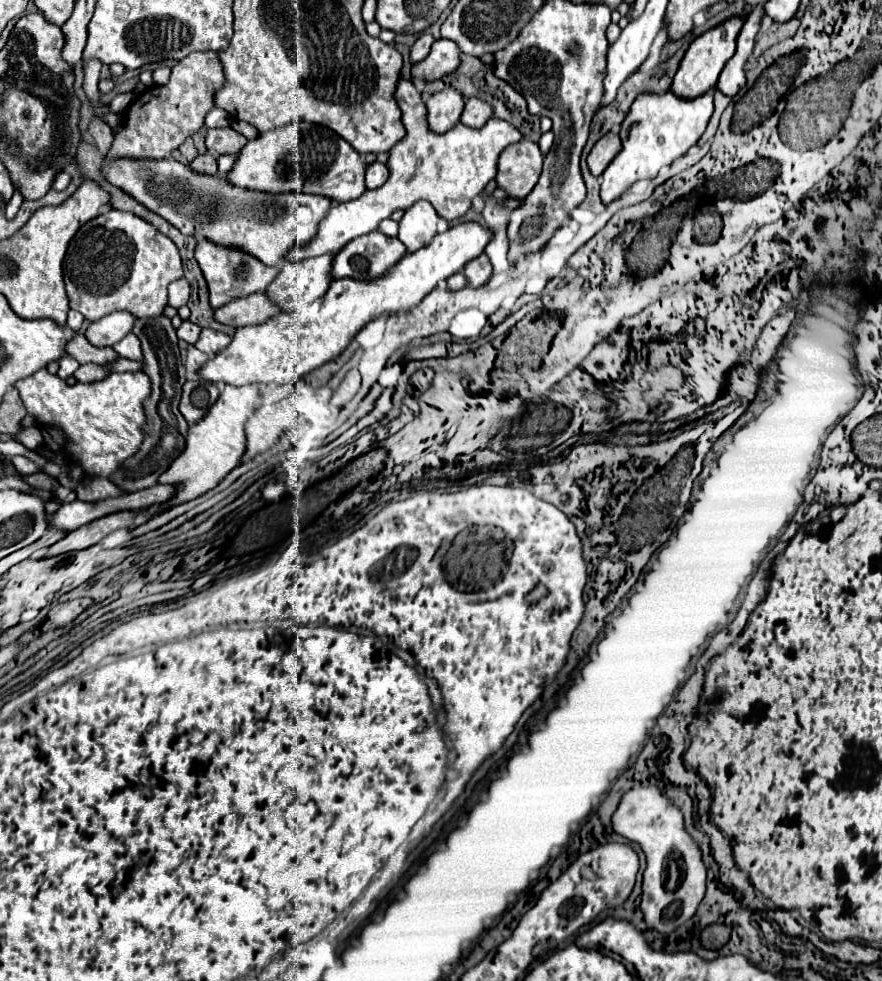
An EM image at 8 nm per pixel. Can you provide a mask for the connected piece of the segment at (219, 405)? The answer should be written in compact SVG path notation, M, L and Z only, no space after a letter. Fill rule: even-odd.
M225 386L219 400L209 408L207 416L189 428L187 448L181 452L179 458L173 460L167 472L159 478L161 484L181 484L181 492L177 492L177 504L193 500L207 490L215 488L235 466L239 466L241 456L245 454L247 434L245 422L253 414L255 400L261 398L261 386Z

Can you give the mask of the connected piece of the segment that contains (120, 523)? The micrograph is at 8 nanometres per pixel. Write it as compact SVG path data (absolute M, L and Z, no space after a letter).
M123 510L123 512L115 512L115 514L109 514L109 516L97 518L91 524L85 524L85 526L81 526L77 530L69 532L65 538L61 538L57 544L53 544L49 548L49 556L89 548L89 546L101 542L107 534L111 534L111 532L115 532L119 528L129 528L139 514L141 512L137 512L137 510Z

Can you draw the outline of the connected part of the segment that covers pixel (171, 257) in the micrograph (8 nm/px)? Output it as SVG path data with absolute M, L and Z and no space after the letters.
M111 208L79 228L79 232L69 244L63 262L63 274L65 274L69 306L73 310L79 310L87 320L95 322L115 310L129 310L137 318L161 316L167 306L167 286L169 282L183 276L183 266L177 246L165 234L157 232L153 224L149 224L147 220L139 218L133 212Z

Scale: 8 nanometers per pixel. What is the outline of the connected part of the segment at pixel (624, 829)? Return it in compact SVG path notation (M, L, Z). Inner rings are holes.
M657 786L631 788L613 814L613 830L629 840L639 842L647 856L641 898L641 912L647 928L659 934L671 934L695 914L705 896L707 878L701 850L683 828L681 810L671 804Z

